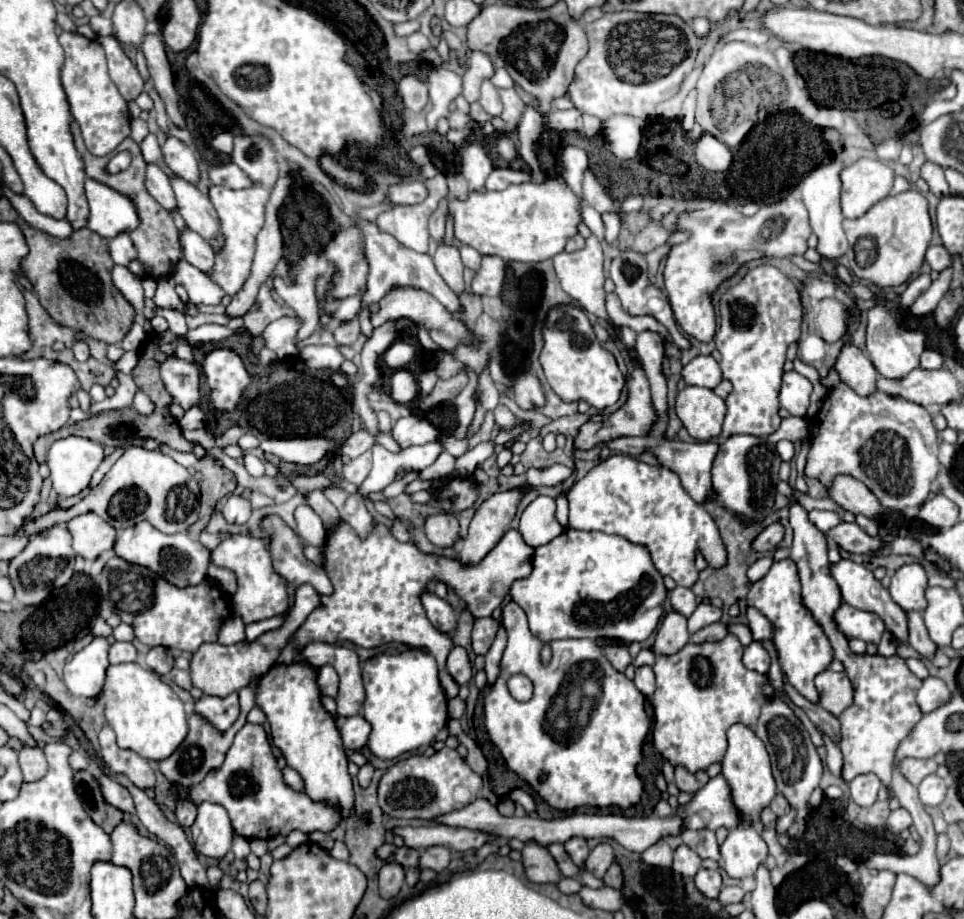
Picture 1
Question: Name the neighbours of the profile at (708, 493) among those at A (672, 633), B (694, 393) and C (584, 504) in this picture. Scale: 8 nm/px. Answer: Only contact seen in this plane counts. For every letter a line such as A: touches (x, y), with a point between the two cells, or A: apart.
A: apart
B: touches (701, 441)
C: touches (683, 485)

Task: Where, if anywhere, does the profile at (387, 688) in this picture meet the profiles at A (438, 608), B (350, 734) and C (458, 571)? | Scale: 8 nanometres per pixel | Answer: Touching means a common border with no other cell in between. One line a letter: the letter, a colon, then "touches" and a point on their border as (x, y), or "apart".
A: apart
B: touches (370, 726)
C: touches (436, 668)

